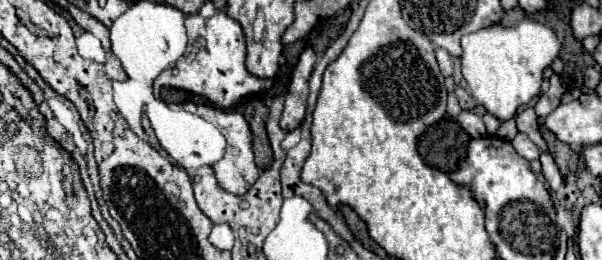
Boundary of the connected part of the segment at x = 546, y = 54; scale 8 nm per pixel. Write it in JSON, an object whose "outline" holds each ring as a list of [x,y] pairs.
{"outline":[[[526,18],[514,28],[492,24],[474,34],[466,34],[462,38],[462,50],[462,74],[474,98],[478,104],[484,104],[488,112],[494,112],[496,118],[508,120],[518,106],[528,104],[532,96],[540,94],[542,72],[558,56],[560,44],[552,28]]]}

